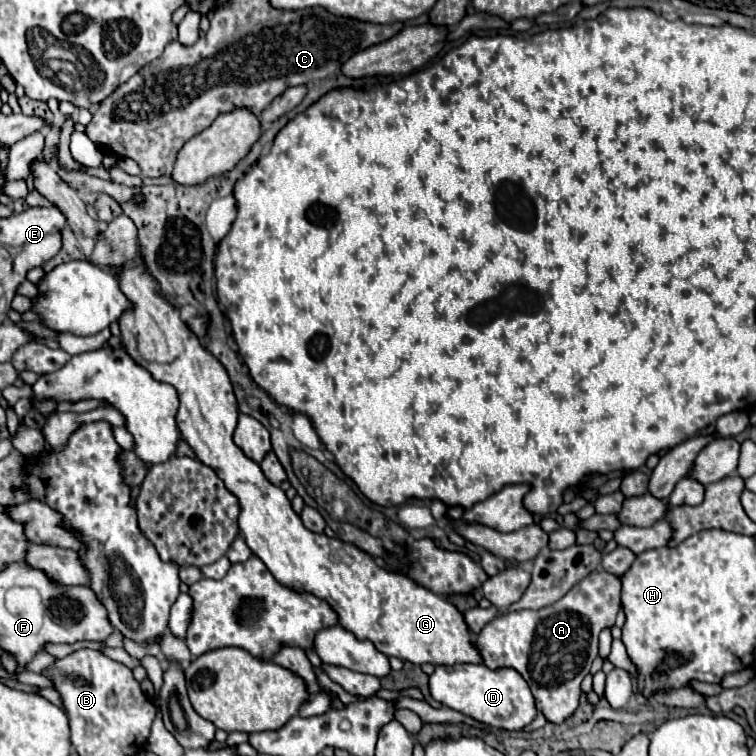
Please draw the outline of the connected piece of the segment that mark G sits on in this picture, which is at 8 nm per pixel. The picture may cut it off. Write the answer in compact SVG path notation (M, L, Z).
M139 262L139 268L119 272L119 284L123 294L133 302L133 310L127 310L119 320L125 352L139 366L143 366L155 380L167 382L177 390L179 394L177 428L181 430L181 436L185 436L183 440L193 448L197 460L213 468L215 474L223 480L225 488L239 498L241 534L245 536L247 546L253 550L255 556L263 560L263 564L271 570L271 574L285 586L291 586L295 590L309 590L317 598L327 600L331 608L337 612L339 622L345 630L353 632L359 640L371 640L377 646L377 650L381 650L387 656L395 656L417 666L419 664L449 666L457 662L481 664L483 656L475 644L475 636L469 630L463 614L449 600L433 594L431 590L425 590L423 586L417 586L415 582L409 582L409 578L401 578L401 574L389 574L387 570L381 570L381 566L377 566L369 554L361 552L353 544L341 542L339 538L329 538L325 534L313 534L303 526L301 518L293 512L285 492L279 486L271 484L261 472L259 464L247 458L243 450L233 442L239 408L225 366L209 350L205 350L197 340L197 336L181 322L179 310L163 296L157 294L157 282L153 280L151 274L147 274L143 262Z

